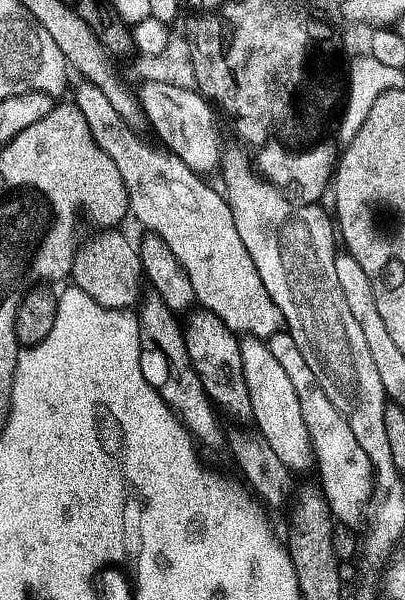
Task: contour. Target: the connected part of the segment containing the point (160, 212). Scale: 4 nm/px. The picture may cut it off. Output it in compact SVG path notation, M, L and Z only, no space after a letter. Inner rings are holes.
M79 82L74 102L86 117L95 143L114 161L120 170L123 183L130 197L131 212L146 227L146 231L159 235L168 243L192 283L197 302L219 317L238 335L270 340L285 330L282 311L273 303L256 264L252 261L246 244L234 222L232 211L225 196L216 193L199 174L196 174L174 155L146 143L129 125L127 118L114 109L102 89L90 82Z

